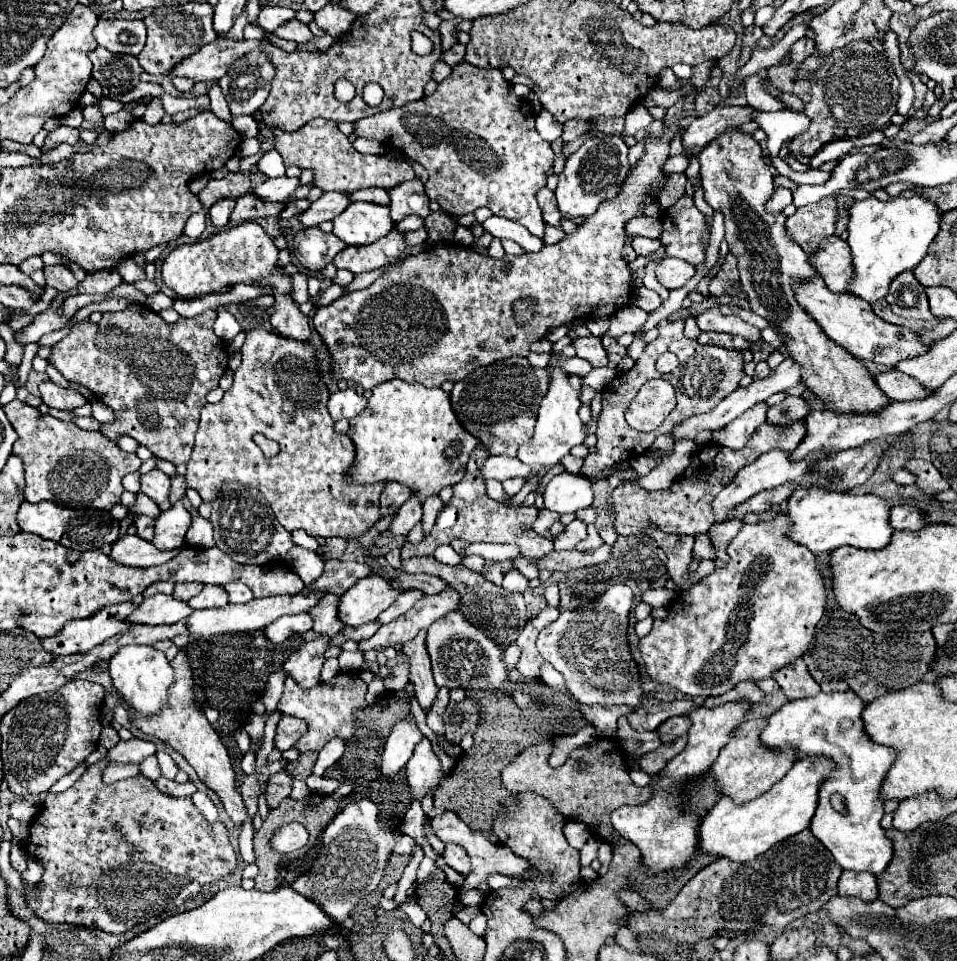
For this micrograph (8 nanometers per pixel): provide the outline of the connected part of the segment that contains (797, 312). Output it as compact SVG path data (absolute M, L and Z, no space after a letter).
M730 127L710 141L698 155L700 177L706 201L724 213L726 241L732 255L738 259L740 283L748 295L754 313L772 319L774 327L784 331L792 343L784 343L802 367L806 387L826 401L830 411L836 413L868 413L870 409L882 409L890 399L880 391L874 377L866 367L844 351L840 345L830 341L824 331L806 317L804 309L794 299L792 279L814 277L816 269L808 263L808 255L796 245L784 229L786 217L768 215L764 203L774 193L772 173L762 159L762 149L750 133L742 133L738 127Z

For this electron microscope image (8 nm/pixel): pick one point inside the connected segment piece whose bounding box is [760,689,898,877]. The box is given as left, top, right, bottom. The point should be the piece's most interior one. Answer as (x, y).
(830, 724)

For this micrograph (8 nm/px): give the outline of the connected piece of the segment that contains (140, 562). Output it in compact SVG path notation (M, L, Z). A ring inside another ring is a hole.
M124 535L116 545L112 545L110 559L120 563L120 565L130 565L130 567L154 567L170 561L178 551L160 551L156 549L150 541L144 541L142 537L136 535Z

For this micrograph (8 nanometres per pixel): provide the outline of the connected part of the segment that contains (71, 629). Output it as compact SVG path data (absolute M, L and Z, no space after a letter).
M134 603L108 605L108 609L102 609L100 613L88 619L70 621L68 625L64 625L64 633L42 639L42 645L46 651L56 653L56 655L86 653L88 649L102 645L106 639L114 635L128 633L134 627L128 621L134 609L136 609Z

